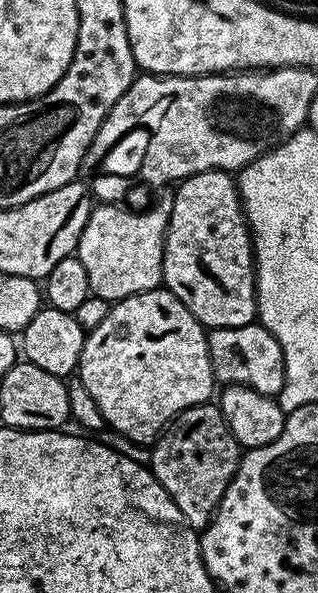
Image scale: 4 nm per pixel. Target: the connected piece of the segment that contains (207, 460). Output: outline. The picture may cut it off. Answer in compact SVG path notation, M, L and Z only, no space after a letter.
M210 401L187 408L169 424L164 434L152 444L151 470L159 485L167 489L171 501L175 501L179 513L183 513L185 522L194 529L204 529L209 526L214 513L217 512L219 501L241 463L242 454L243 448L231 433L220 406Z

